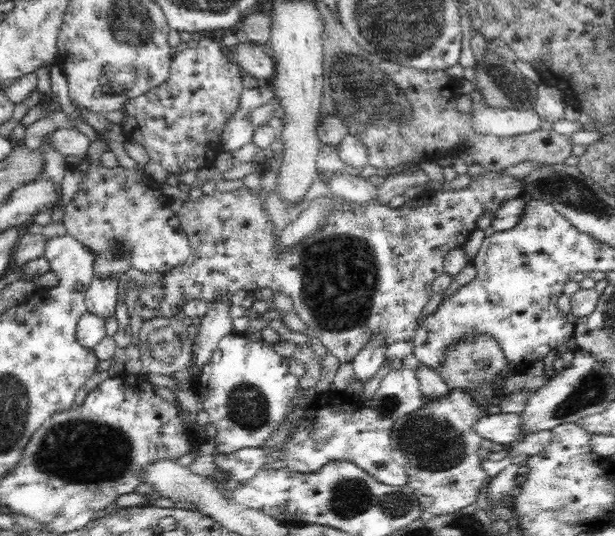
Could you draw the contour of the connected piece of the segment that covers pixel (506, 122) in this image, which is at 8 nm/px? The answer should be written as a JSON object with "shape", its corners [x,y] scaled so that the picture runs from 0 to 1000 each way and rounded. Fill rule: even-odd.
{"shape":[[[776,170],[763,174],[766,181],[769,237],[776,246],[815,257],[846,254],[873,244],[880,220],[868,201],[859,205],[826,205],[798,200]]]}

